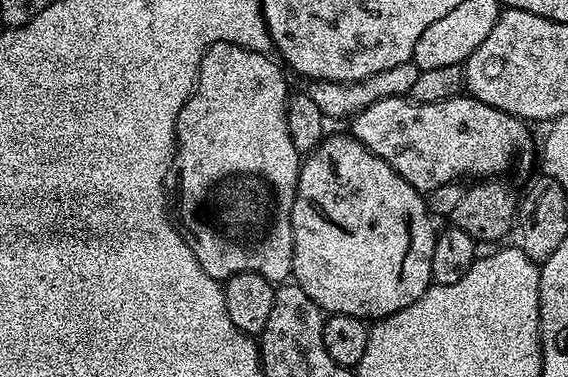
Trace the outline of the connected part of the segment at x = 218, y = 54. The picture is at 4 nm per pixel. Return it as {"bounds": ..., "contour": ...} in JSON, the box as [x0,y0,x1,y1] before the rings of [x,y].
{"bounds":[173,43,300,285],"contour":[[[217,43],[209,47],[202,58],[202,64],[198,70],[198,81],[194,84],[194,92],[188,97],[184,109],[180,109],[180,117],[176,121],[173,166],[176,175],[178,171],[178,215],[176,211],[176,219],[181,230],[192,240],[190,248],[196,261],[200,261],[200,269],[204,269],[204,273],[208,273],[208,277],[219,281],[230,279],[238,273],[260,273],[260,277],[264,277],[270,283],[282,285],[291,278],[294,270],[292,265],[294,234],[290,218],[294,198],[298,192],[300,156],[292,145],[292,137],[288,137],[288,121],[286,120],[288,90],[286,91],[286,79],[282,76],[283,68],[277,62],[274,64],[269,59],[270,57],[269,54],[261,51],[249,51],[247,47],[231,43]]]}

